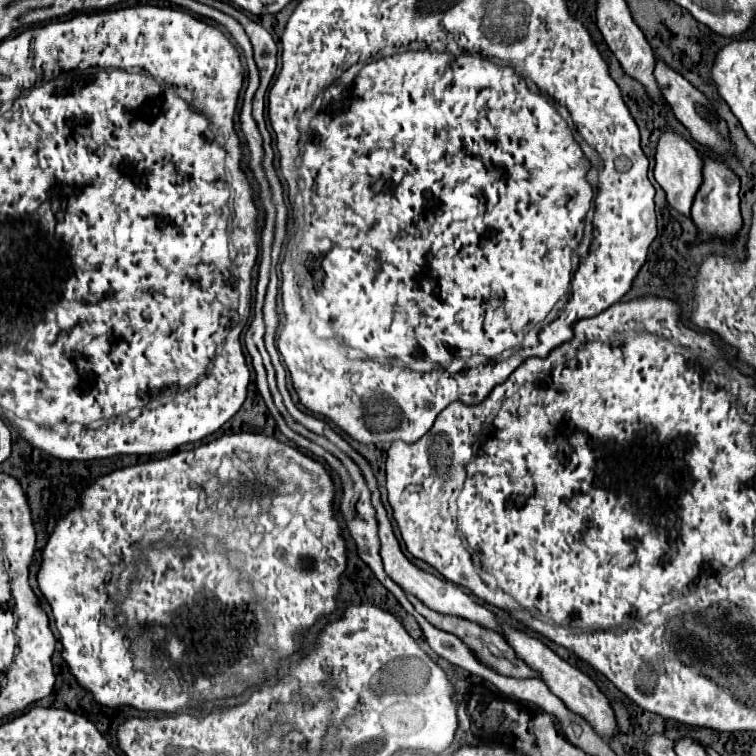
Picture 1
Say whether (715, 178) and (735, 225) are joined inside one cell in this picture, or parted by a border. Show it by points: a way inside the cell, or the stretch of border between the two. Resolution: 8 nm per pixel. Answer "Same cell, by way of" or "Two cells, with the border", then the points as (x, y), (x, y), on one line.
Same cell, by way of (718, 192), (726, 219)

